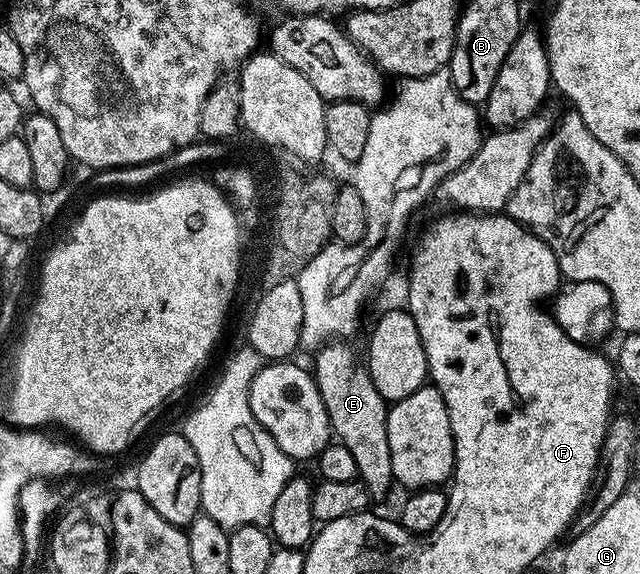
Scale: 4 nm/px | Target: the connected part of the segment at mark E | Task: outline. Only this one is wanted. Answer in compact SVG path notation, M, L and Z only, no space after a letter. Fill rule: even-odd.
M332 342L318 349L314 353L313 375L321 398L325 402L325 410L329 414L334 439L343 444L345 450L349 450L349 454L353 454L353 459L357 462L359 480L369 490L372 501L379 502L385 499L390 494L391 487L396 487L397 484L393 470L393 458L389 454L389 434L387 433L389 404L381 398L381 394L377 394L377 386L373 386L373 378L361 363L360 353L358 356L347 344L350 343Z

